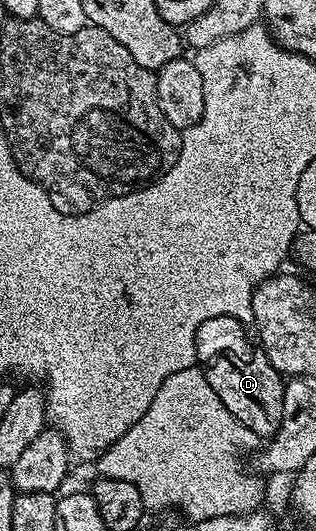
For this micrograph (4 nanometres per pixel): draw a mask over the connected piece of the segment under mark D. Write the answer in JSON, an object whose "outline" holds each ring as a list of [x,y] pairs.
{"outline":[[[232,346],[212,358],[209,366],[203,367],[206,380],[210,380],[210,388],[218,392],[218,400],[226,404],[226,408],[246,428],[250,428],[257,439],[271,440],[278,433],[280,425],[285,420],[286,404],[285,379],[277,372],[263,349],[255,348],[250,352],[242,352]]]}

